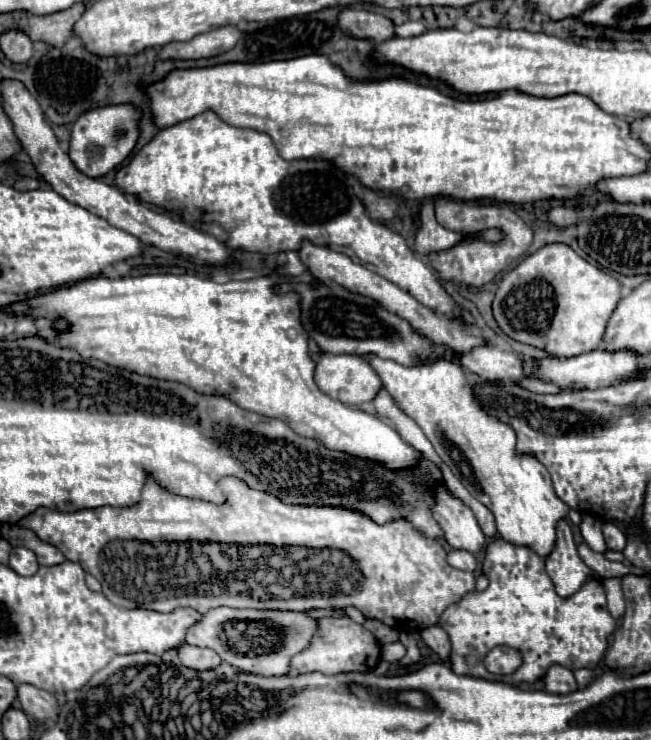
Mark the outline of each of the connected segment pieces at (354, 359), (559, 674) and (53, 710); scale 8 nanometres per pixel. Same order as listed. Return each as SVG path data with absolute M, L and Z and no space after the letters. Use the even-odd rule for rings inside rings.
M323 354L315 370L317 386L349 406L371 402L381 390L381 378L361 356Z
M551 666L543 678L547 692L553 694L569 694L577 690L577 682L573 678L573 672L565 666Z
M19 684L17 686L17 700L19 700L25 714L29 714L37 720L43 720L43 722L57 720L59 706L57 706L53 692L41 690L41 688L31 686L31 684Z

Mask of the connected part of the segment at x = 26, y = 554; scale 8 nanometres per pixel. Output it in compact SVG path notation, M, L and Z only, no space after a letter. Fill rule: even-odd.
M15 546L9 556L9 568L13 568L21 576L33 576L39 568L35 554L25 546Z

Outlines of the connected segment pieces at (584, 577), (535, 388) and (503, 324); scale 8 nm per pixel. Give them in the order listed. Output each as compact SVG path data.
M567 518L559 520L557 524L557 542L551 554L547 556L547 574L551 576L555 590L561 596L577 592L589 578L599 578L579 558L571 534L571 524L567 522Z
M527 376L527 378L523 378L517 384L521 388L525 388L525 390L533 392L533 394L559 394L563 390L563 388L559 388L553 382L547 382L547 380L541 380L541 378L533 378L533 376Z
M547 244L535 254L527 256L515 270L505 274L505 278L501 280L499 292L501 296L495 296L493 300L493 316L499 328L509 338L541 348L553 354L555 358L569 358L569 356L579 356L579 354L597 350L601 346L605 326L617 302L621 300L621 282L609 272L603 272L597 266L589 264L567 244Z

